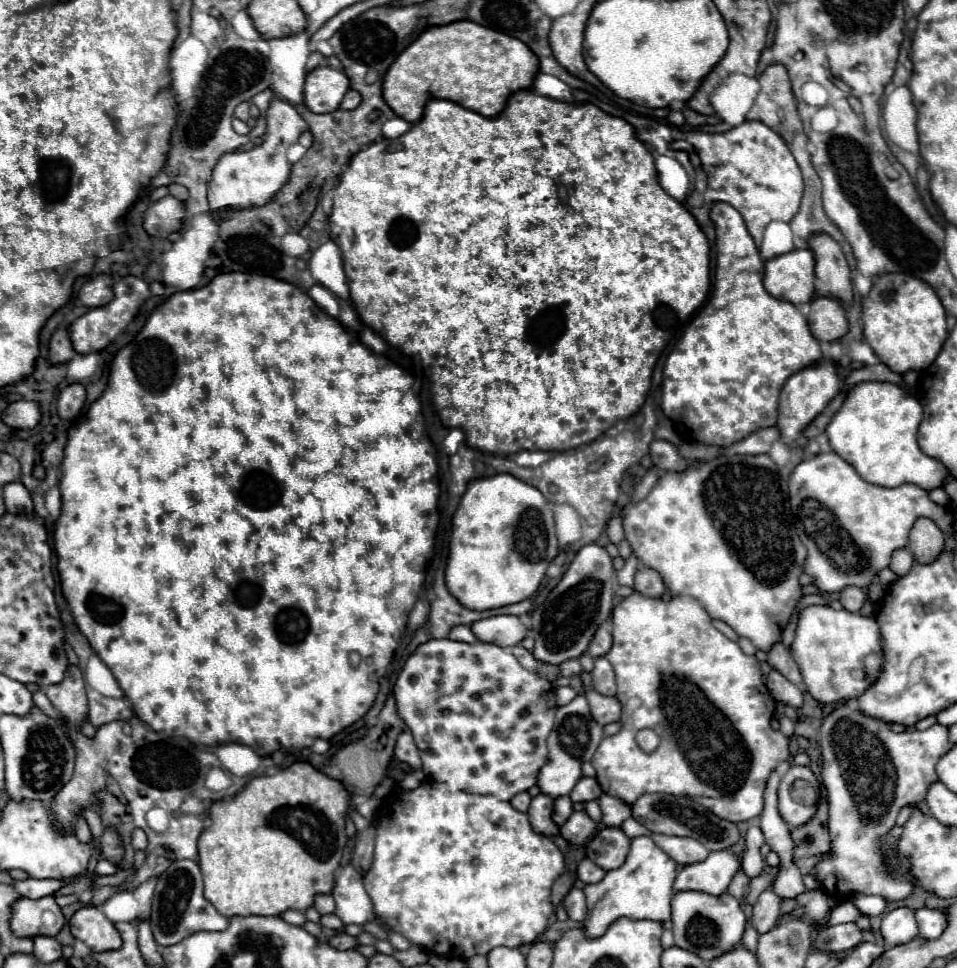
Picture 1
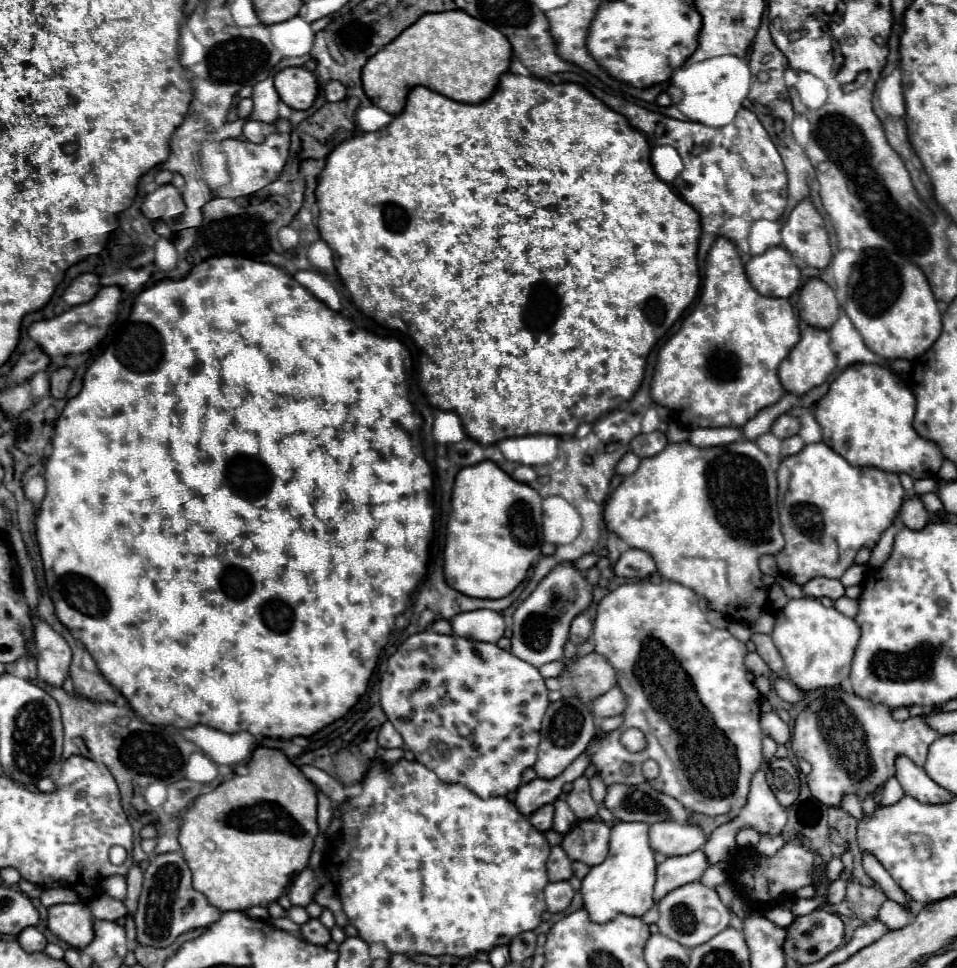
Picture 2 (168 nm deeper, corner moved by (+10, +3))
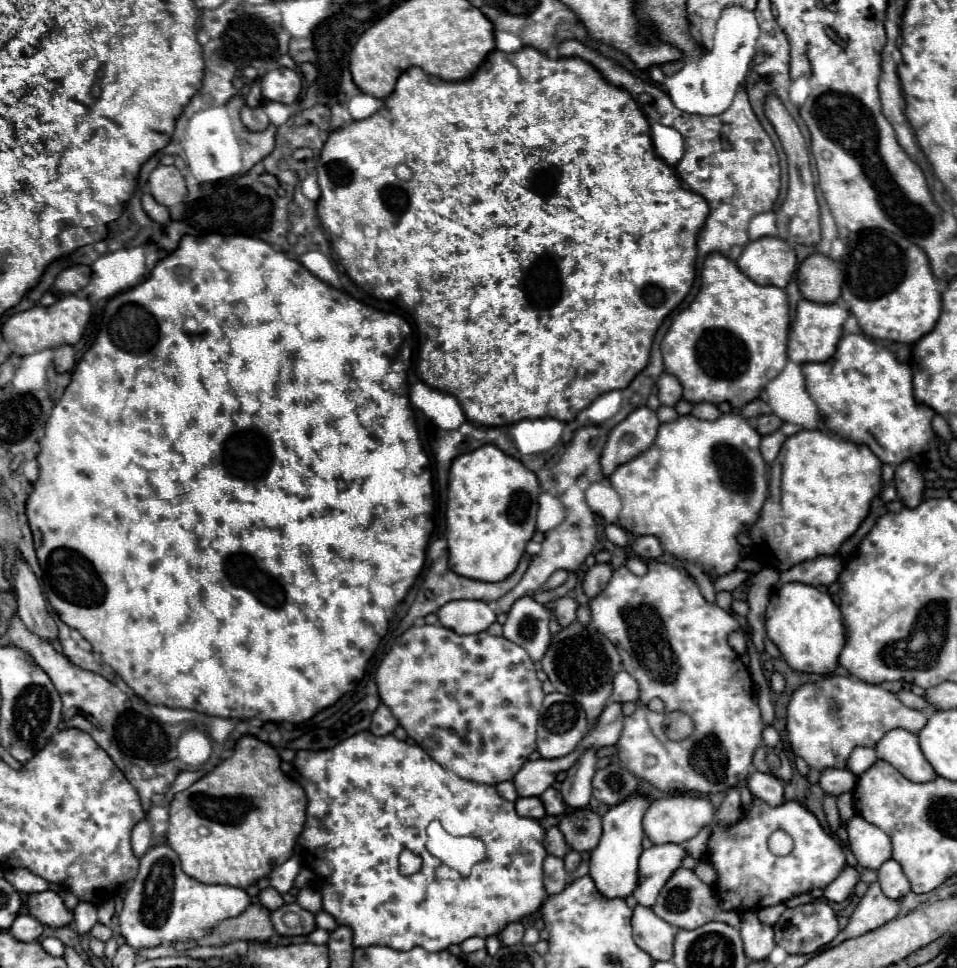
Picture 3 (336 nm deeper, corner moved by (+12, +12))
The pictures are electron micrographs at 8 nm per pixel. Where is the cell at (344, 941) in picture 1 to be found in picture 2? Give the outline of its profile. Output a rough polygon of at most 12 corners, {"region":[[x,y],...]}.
{"region":[[319,919],[301,925],[301,935],[315,945],[331,941],[329,929]]}

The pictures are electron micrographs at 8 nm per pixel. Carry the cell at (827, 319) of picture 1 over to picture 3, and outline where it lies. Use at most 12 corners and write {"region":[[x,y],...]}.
{"region":[[811,254],[797,270],[807,300],[821,304],[841,296],[839,266]]}

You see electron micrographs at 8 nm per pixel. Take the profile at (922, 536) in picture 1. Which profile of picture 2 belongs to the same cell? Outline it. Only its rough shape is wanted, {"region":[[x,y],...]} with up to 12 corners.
{"region":[[919,497],[907,499],[899,511],[909,529],[923,529],[929,523]]}

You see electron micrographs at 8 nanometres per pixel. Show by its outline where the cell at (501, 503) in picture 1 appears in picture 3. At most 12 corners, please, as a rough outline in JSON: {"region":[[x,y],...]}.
{"region":[[493,444],[457,456],[449,568],[505,580],[535,532],[535,474]]}

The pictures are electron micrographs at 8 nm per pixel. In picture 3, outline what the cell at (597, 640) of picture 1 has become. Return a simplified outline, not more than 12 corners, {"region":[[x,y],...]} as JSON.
{"region":[[569,596],[545,604],[561,626],[575,622],[577,600]]}

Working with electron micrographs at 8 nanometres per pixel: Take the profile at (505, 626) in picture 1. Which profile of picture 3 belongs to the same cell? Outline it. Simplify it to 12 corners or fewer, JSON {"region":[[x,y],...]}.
{"region":[[455,600],[437,610],[439,624],[477,634],[495,622],[487,602]]}

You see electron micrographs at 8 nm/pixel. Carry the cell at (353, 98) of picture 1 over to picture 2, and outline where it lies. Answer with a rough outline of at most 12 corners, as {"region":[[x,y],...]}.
{"region":[[329,81],[323,87],[327,101],[343,101],[345,87],[339,81]]}

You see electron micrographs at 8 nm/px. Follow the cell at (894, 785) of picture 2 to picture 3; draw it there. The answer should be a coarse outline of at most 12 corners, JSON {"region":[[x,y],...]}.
{"region":[[859,746],[851,752],[847,770],[861,776],[877,762],[873,748]]}

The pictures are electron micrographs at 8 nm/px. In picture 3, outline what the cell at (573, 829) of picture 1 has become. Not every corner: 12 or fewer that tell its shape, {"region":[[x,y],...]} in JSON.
{"region":[[555,788],[539,796],[547,814],[565,812],[561,792]]}

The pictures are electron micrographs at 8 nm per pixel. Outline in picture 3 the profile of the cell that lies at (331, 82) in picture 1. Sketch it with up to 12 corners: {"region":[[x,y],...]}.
{"region":[[275,68],[261,78],[265,100],[295,104],[297,70]]}

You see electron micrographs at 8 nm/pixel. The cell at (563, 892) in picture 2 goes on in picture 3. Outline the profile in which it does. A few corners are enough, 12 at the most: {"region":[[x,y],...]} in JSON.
{"region":[[547,856],[545,890],[549,896],[565,888],[563,858]]}

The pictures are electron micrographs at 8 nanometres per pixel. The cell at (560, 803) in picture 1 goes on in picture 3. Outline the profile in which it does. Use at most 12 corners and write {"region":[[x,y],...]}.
{"region":[[517,798],[517,814],[539,820],[545,808],[539,798]]}

